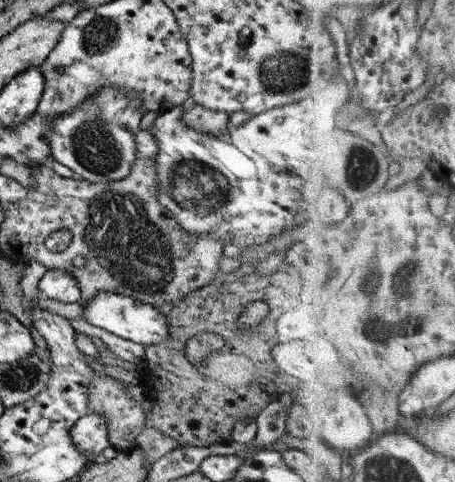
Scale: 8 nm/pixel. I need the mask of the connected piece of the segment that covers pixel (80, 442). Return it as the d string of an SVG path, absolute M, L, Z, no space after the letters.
M87 413L78 419L70 427L69 436L75 448L86 458L91 459L109 446L106 439L106 422L98 413Z

